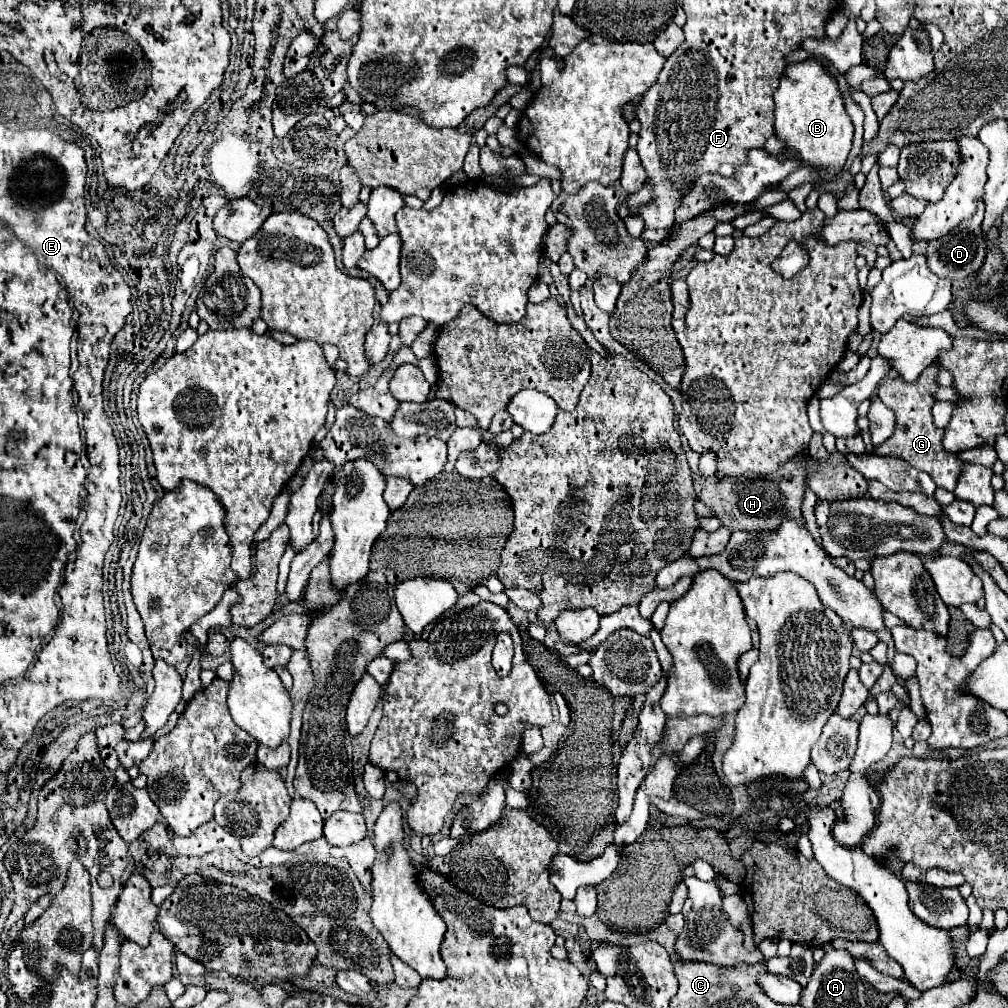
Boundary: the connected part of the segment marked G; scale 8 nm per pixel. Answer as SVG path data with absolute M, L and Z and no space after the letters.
M934 363L926 371L922 371L922 375L914 383L908 383L898 375L898 377L886 379L878 387L878 397L884 401L884 405L888 405L896 413L896 429L894 429L894 435L890 439L886 439L882 445L874 447L872 453L878 457L900 457L900 459L908 461L912 467L926 471L934 479L936 487L954 491L956 481L966 463L960 461L958 453L950 453L944 449L944 445L942 445L944 429L936 427L932 421L932 407L936 403L934 393L940 389L940 385L936 383L938 371L940 371L940 367Z

